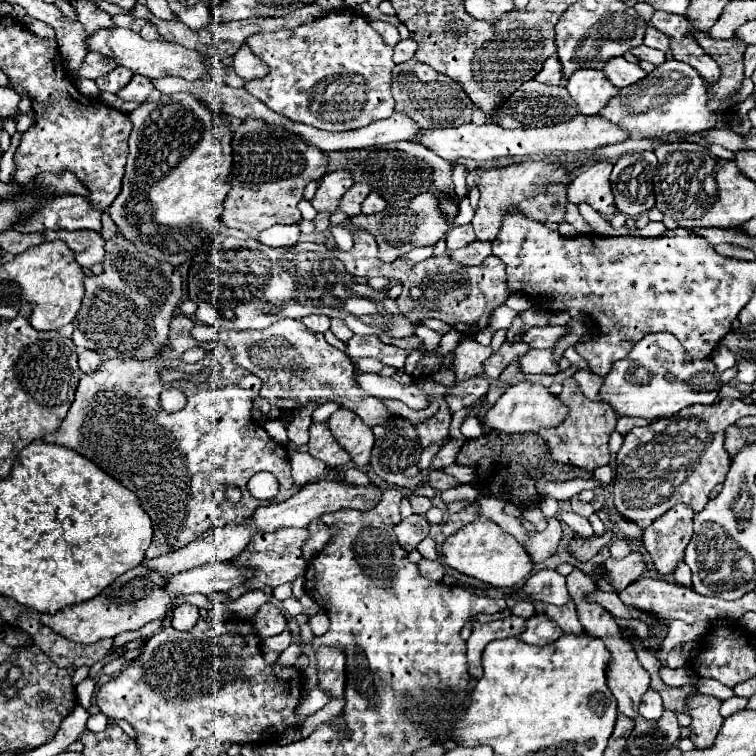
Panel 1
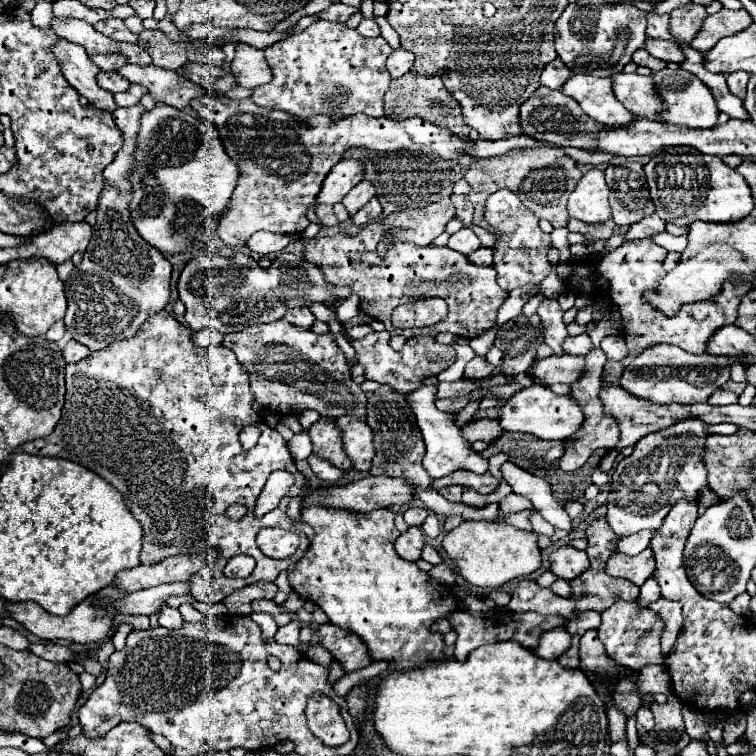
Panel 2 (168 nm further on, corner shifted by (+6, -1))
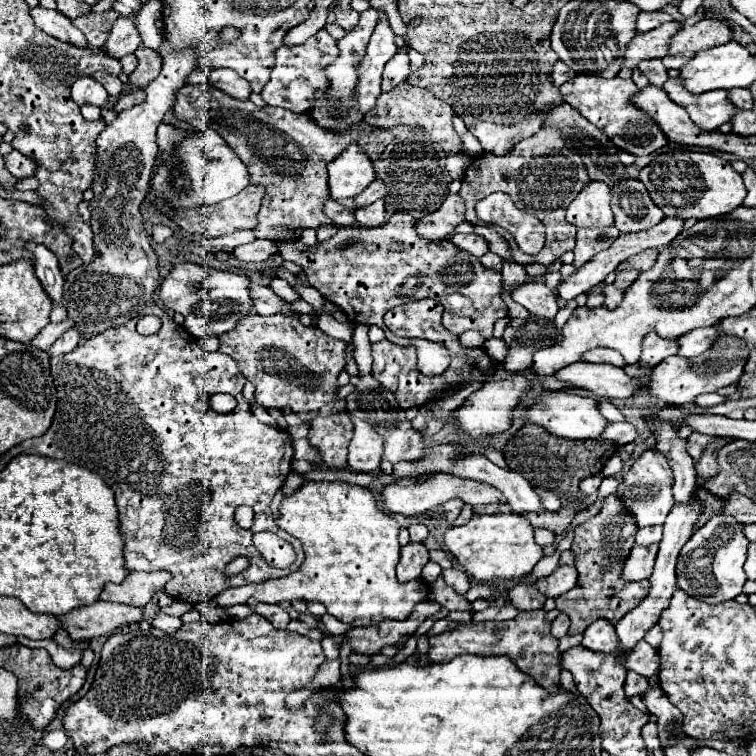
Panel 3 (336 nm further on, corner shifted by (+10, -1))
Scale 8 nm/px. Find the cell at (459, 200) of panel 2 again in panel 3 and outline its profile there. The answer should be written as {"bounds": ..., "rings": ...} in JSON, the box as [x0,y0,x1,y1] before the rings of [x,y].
{"bounds":[474,225,512,259],"rings":[[[474,225],[474,233],[482,235],[482,237],[488,241],[488,249],[490,249],[490,251],[494,251],[496,255],[500,255],[500,257],[504,257],[504,259],[512,259],[506,241],[494,231],[494,227],[490,227],[490,225]]]}

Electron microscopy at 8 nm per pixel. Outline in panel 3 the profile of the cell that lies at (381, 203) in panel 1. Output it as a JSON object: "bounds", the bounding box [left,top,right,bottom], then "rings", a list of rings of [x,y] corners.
{"bounds":[354,199,386,227],"rings":[[[378,199],[368,207],[360,207],[354,213],[356,221],[360,227],[378,227],[382,223],[386,223],[386,211],[384,211],[384,201]]]}

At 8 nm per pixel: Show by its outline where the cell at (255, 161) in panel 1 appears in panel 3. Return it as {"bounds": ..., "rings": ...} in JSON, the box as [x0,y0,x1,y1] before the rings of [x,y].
{"bounds":[174,83,386,241],"rings":[[[210,83],[186,85],[186,89],[182,89],[182,93],[178,93],[176,97],[174,113],[176,117],[188,121],[196,129],[214,129],[216,133],[220,133],[220,137],[228,143],[228,147],[248,167],[250,183],[266,187],[262,207],[258,213],[258,225],[254,227],[254,235],[258,239],[272,239],[272,241],[294,241],[300,237],[302,229],[306,227],[316,229],[324,223],[330,223],[328,217],[322,213],[322,205],[328,199],[328,177],[324,177],[328,161],[340,155],[352,141],[360,141],[362,137],[370,137],[370,135],[378,135],[380,131],[382,133],[386,131],[386,129],[376,129],[366,121],[354,123],[344,131],[332,131],[320,127],[308,113],[296,115],[280,107],[258,107],[248,99],[234,99],[226,95],[224,91],[214,89]]]}

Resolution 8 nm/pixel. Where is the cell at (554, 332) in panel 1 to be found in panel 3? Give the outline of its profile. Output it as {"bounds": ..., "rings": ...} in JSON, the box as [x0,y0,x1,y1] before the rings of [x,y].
{"bounds":[582,347,626,367],"rings":[[[596,347],[596,349],[590,349],[582,355],[586,361],[592,361],[592,363],[612,363],[616,367],[624,367],[626,361],[624,357],[614,351],[614,349],[606,349],[606,347]]]}

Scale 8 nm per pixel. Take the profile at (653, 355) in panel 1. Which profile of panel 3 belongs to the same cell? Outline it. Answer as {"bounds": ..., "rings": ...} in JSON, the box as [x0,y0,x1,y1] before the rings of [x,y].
{"bounds":[644,333,748,405],"rings":[[[720,333],[718,341],[704,355],[698,355],[694,359],[684,359],[680,355],[674,355],[658,363],[652,369],[644,391],[656,401],[666,405],[688,405],[688,403],[694,403],[694,399],[702,393],[714,393],[714,391],[720,391],[722,387],[736,383],[744,373],[746,359],[748,359],[746,343],[736,337],[728,337]]]}

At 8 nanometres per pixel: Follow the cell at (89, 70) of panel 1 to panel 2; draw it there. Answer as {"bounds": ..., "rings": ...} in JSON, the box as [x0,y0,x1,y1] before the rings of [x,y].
{"bounds":[90,53,126,71],"rings":[[[106,53],[106,55],[94,55],[90,57],[102,71],[116,71],[118,67],[126,65],[126,57],[122,53]]]}

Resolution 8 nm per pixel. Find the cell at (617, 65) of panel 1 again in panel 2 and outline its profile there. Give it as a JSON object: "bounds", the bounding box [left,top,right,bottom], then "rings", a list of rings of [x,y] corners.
{"bounds":[614,73,662,121],"rings":[[[616,73],[614,93],[630,113],[642,119],[658,121],[658,113],[662,113],[662,101],[658,101],[658,93],[654,93],[652,77],[638,73]]]}

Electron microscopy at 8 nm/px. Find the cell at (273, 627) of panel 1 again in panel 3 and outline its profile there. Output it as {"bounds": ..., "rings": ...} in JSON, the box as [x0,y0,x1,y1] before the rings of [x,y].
{"bounds":[246,599,290,629],"rings":[[[250,599],[250,601],[246,601],[246,603],[248,603],[258,615],[266,617],[268,621],[272,621],[274,627],[286,629],[286,625],[288,625],[288,621],[290,621],[290,615],[288,615],[280,605],[268,605],[268,603],[260,603],[260,601],[254,601],[254,599]]]}

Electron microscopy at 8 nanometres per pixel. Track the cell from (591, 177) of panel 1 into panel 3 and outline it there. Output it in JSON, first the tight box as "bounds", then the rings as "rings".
{"bounds":[566,181,614,227],"rings":[[[590,181],[568,205],[566,219],[576,227],[610,227],[614,223],[610,187],[602,181]]]}

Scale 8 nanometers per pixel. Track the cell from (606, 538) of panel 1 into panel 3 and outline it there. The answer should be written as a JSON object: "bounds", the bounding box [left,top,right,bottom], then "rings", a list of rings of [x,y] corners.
{"bounds":[536,565,578,597],"rings":[[[560,565],[552,575],[542,577],[536,581],[536,587],[546,595],[546,597],[558,597],[566,591],[570,591],[576,585],[578,573],[574,565]]]}

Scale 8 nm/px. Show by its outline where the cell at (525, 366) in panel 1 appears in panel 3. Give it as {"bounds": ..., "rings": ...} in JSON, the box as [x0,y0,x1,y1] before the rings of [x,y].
{"bounds":[554,361,642,399],"rings":[[[576,361],[572,365],[562,367],[558,373],[554,373],[558,381],[572,383],[574,387],[586,389],[594,393],[596,397],[616,397],[626,399],[632,397],[634,391],[642,385],[628,377],[620,367],[614,367],[610,363],[588,363],[588,361]]]}

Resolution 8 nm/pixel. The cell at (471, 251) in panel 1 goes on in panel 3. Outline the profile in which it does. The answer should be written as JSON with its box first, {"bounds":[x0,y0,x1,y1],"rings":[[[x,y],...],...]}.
{"bounds":[480,251,502,269],"rings":[[[488,251],[486,255],[482,255],[480,257],[480,263],[482,263],[482,267],[486,267],[486,269],[500,269],[502,267],[502,259],[496,255],[496,253],[492,253],[492,251]]]}

